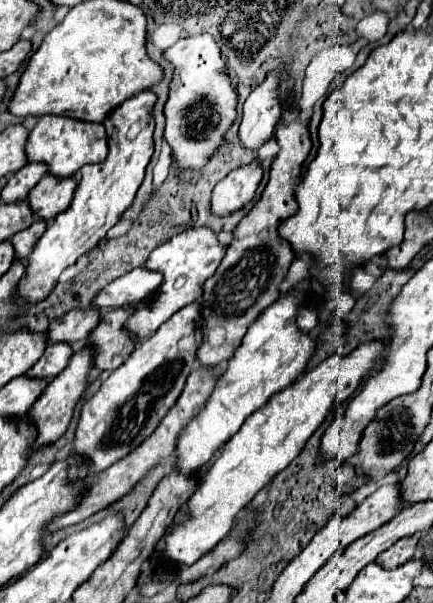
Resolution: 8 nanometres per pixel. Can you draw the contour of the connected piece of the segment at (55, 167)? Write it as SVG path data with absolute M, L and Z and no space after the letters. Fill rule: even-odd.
M46 114L40 116L38 124L32 128L26 142L26 154L30 162L46 162L50 174L66 178L76 174L84 164L94 164L108 156L106 128L100 122L84 122L72 116Z

